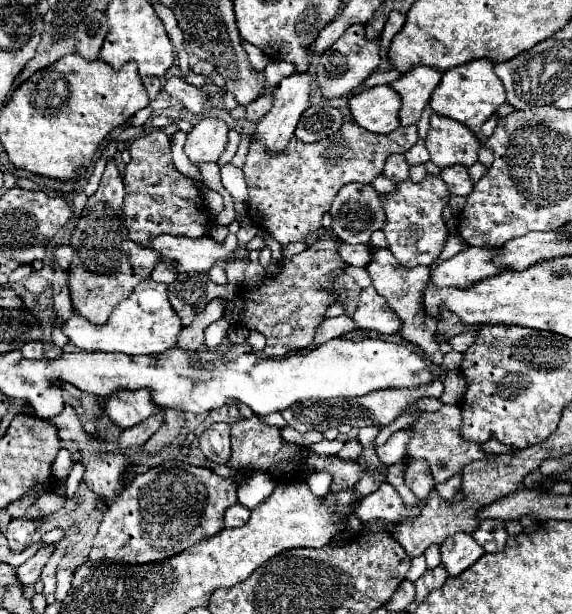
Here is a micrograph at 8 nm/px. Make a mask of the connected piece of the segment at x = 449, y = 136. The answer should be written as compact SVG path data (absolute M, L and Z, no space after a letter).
M433 114L425 146L431 154L431 160L439 168L447 168L453 164L469 168L477 162L477 150L481 142L465 124L457 124L455 120Z

